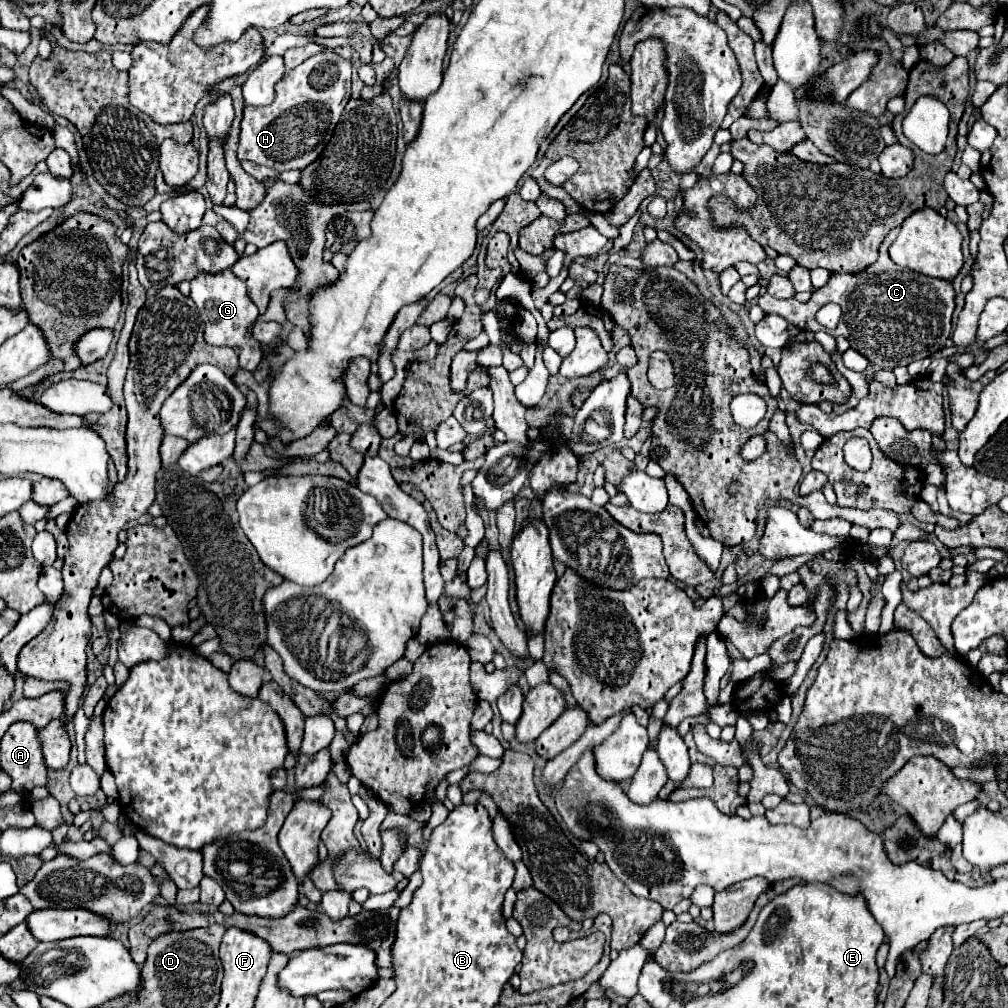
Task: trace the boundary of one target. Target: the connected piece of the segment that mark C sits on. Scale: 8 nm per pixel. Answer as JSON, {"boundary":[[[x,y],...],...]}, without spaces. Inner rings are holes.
{"boundary":[[[892,228],[880,246],[878,260],[856,274],[832,274],[828,284],[812,294],[812,298],[804,304],[796,298],[792,300],[776,300],[770,294],[758,296],[758,306],[764,314],[778,314],[790,326],[798,330],[818,332],[824,326],[816,322],[816,312],[828,304],[836,302],[842,306],[842,318],[834,332],[834,338],[848,338],[850,346],[866,356],[870,362],[884,370],[892,370],[896,366],[908,366],[914,360],[928,358],[936,350],[944,348],[944,342],[950,338],[950,320],[954,312],[954,288],[950,280],[930,278],[908,268],[896,266],[888,256],[888,246],[896,240],[900,228]]]}

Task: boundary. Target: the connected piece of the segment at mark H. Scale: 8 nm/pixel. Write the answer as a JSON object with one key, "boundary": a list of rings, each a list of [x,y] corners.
{"boundary":[[[332,50],[310,56],[294,70],[286,70],[284,78],[276,84],[272,106],[244,108],[238,160],[250,160],[276,172],[302,170],[314,162],[328,144],[328,138],[332,138],[332,130],[350,98],[350,76],[352,64]]]}

